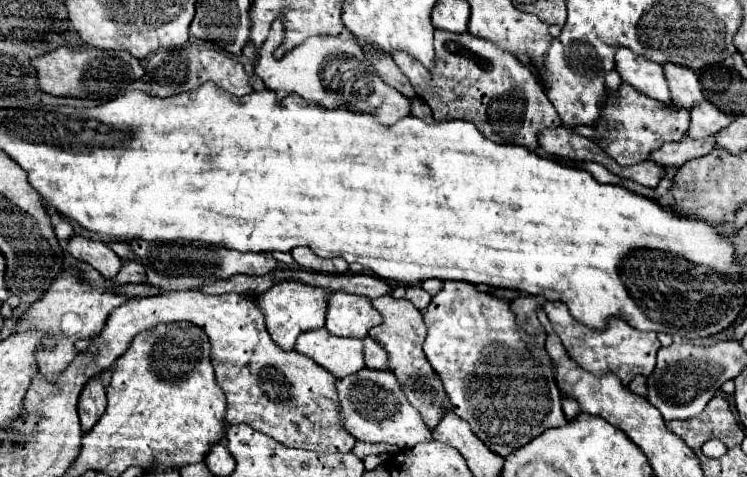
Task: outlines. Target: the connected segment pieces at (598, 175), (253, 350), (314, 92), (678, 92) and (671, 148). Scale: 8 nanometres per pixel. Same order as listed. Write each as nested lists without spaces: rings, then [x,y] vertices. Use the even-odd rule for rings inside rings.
[[[580,163],[580,167],[582,169],[586,169],[596,181],[600,181],[600,183],[612,183],[612,185],[618,185],[620,183],[620,179],[616,177],[616,175],[612,175],[606,167],[602,167],[602,165],[598,165],[598,163]]]
[[[202,291],[162,293],[126,301],[108,317],[106,329],[94,337],[92,345],[102,345],[102,365],[110,367],[130,345],[136,333],[158,323],[190,321],[206,331],[212,343],[212,365],[216,381],[226,395],[228,425],[246,423],[276,441],[322,453],[348,453],[356,439],[344,429],[342,409],[336,393],[336,377],[316,365],[310,357],[296,351],[284,353],[266,333],[262,311],[254,305],[254,295],[224,293],[208,295]]]
[[[278,17],[272,23],[268,39],[258,49],[258,57],[254,61],[254,73],[264,81],[266,89],[278,95],[278,99],[296,93],[302,99],[314,101],[328,109],[372,113],[384,125],[392,125],[394,121],[410,113],[410,101],[400,91],[396,91],[380,79],[380,75],[374,71],[372,57],[354,39],[346,41],[336,35],[312,37],[312,41],[304,41],[302,45],[288,51],[282,59],[274,59],[274,51],[280,47],[284,33],[284,23]]]
[[[666,65],[664,71],[666,71],[666,79],[668,79],[674,105],[690,111],[694,105],[704,101],[700,77],[696,71],[682,69],[680,65]]]
[[[682,137],[680,141],[674,141],[674,143],[666,143],[662,145],[660,149],[656,149],[654,153],[650,153],[650,161],[662,165],[664,169],[678,169],[682,167],[686,161],[690,159],[696,159],[696,157],[702,157],[706,153],[710,153],[714,149],[714,141],[710,141],[710,137],[706,139],[688,139],[688,137]]]

